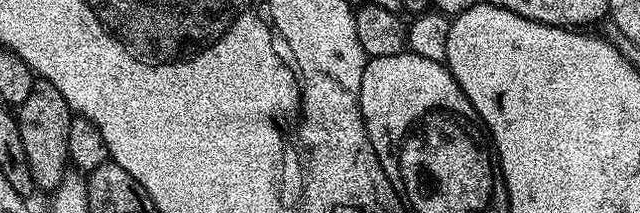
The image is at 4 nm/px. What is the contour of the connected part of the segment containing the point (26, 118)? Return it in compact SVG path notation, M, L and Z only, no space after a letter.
M45 80L35 81L28 100L17 107L16 117L20 128L20 140L24 140L24 156L32 172L32 180L39 191L53 192L60 184L60 176L68 168L68 128L72 111L68 100L52 83Z

